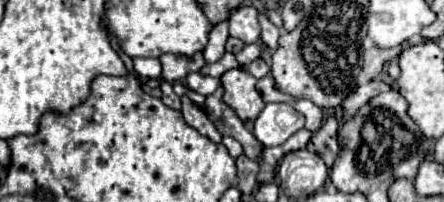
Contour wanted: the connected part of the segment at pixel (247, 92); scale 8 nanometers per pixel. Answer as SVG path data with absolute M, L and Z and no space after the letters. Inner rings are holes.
M232 69L222 75L224 101L238 113L242 121L254 121L264 107L264 101L256 91L256 78L240 69Z

